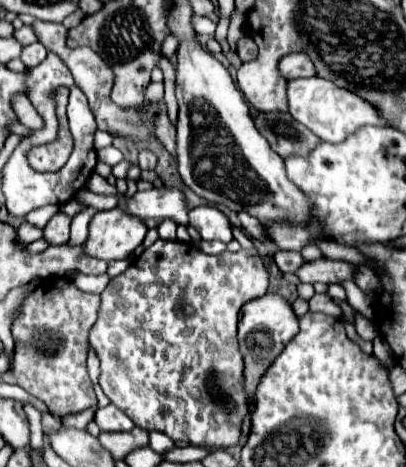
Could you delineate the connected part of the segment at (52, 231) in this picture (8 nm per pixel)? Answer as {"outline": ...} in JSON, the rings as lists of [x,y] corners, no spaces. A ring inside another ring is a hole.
{"outline":[[[58,212],[44,228],[44,240],[50,246],[58,246],[58,244],[66,244],[70,238],[70,216]]]}

